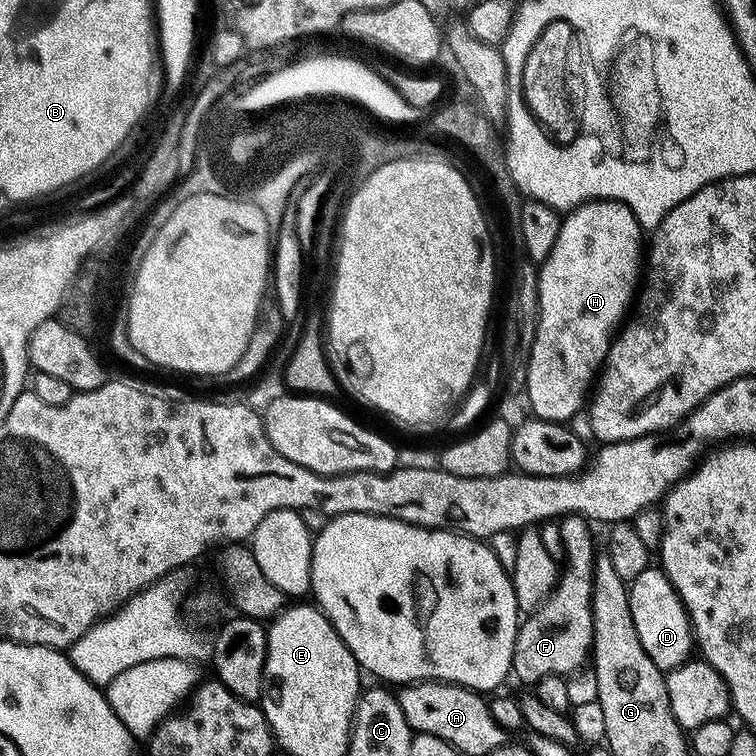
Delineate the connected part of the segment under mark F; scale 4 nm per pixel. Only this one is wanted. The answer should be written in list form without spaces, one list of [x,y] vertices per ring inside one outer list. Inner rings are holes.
[[[562,516],[559,517],[558,525],[560,524],[560,532],[558,528],[558,544],[562,549],[564,547],[564,560],[562,558],[562,571],[559,573],[559,580],[554,585],[552,592],[549,596],[542,601],[540,605],[534,609],[533,612],[527,613],[520,621],[520,629],[516,635],[516,641],[514,642],[514,658],[512,659],[511,675],[517,676],[518,679],[524,683],[524,686],[534,686],[542,678],[547,676],[562,676],[565,678],[571,677],[571,672],[576,672],[580,667],[589,663],[592,654],[592,571],[596,565],[596,558],[598,555],[598,549],[596,544],[592,541],[592,528],[593,525],[589,521],[585,520],[582,516]]]

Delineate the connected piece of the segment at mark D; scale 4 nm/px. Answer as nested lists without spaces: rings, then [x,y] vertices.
[[[650,566],[642,570],[642,574],[638,574],[638,578],[628,584],[628,601],[630,618],[634,618],[634,630],[638,630],[638,642],[642,642],[642,650],[650,654],[654,666],[667,674],[678,666],[687,664],[694,652],[692,624],[688,620],[684,603],[676,593],[676,587],[670,582],[664,569]]]

